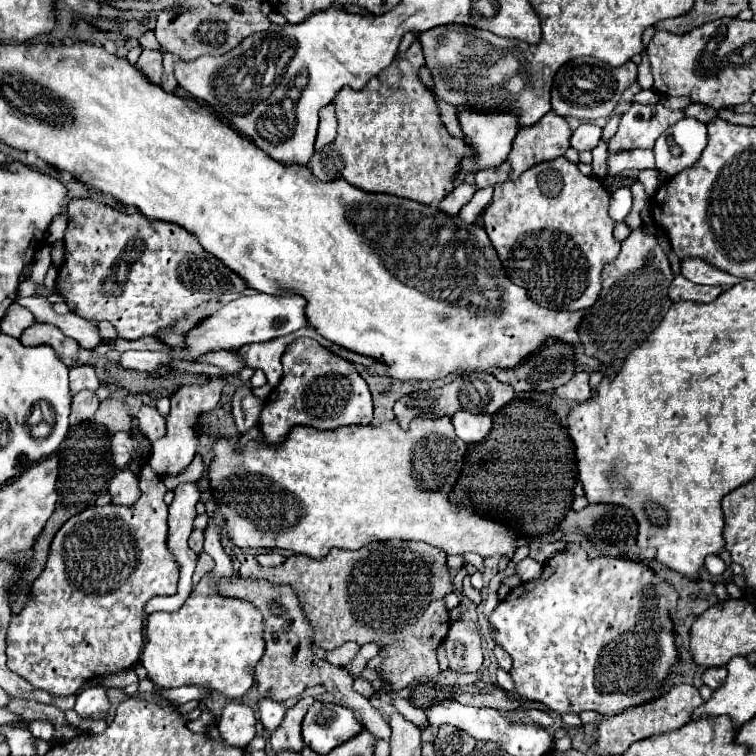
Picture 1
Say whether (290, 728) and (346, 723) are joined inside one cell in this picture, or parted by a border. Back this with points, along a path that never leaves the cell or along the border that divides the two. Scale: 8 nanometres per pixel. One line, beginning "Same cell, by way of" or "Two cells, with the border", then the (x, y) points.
Two cells, with the border (304, 746), (302, 736), (302, 722), (304, 721), (307, 711), (311, 708), (311, 705), (313, 705), (315, 700)

